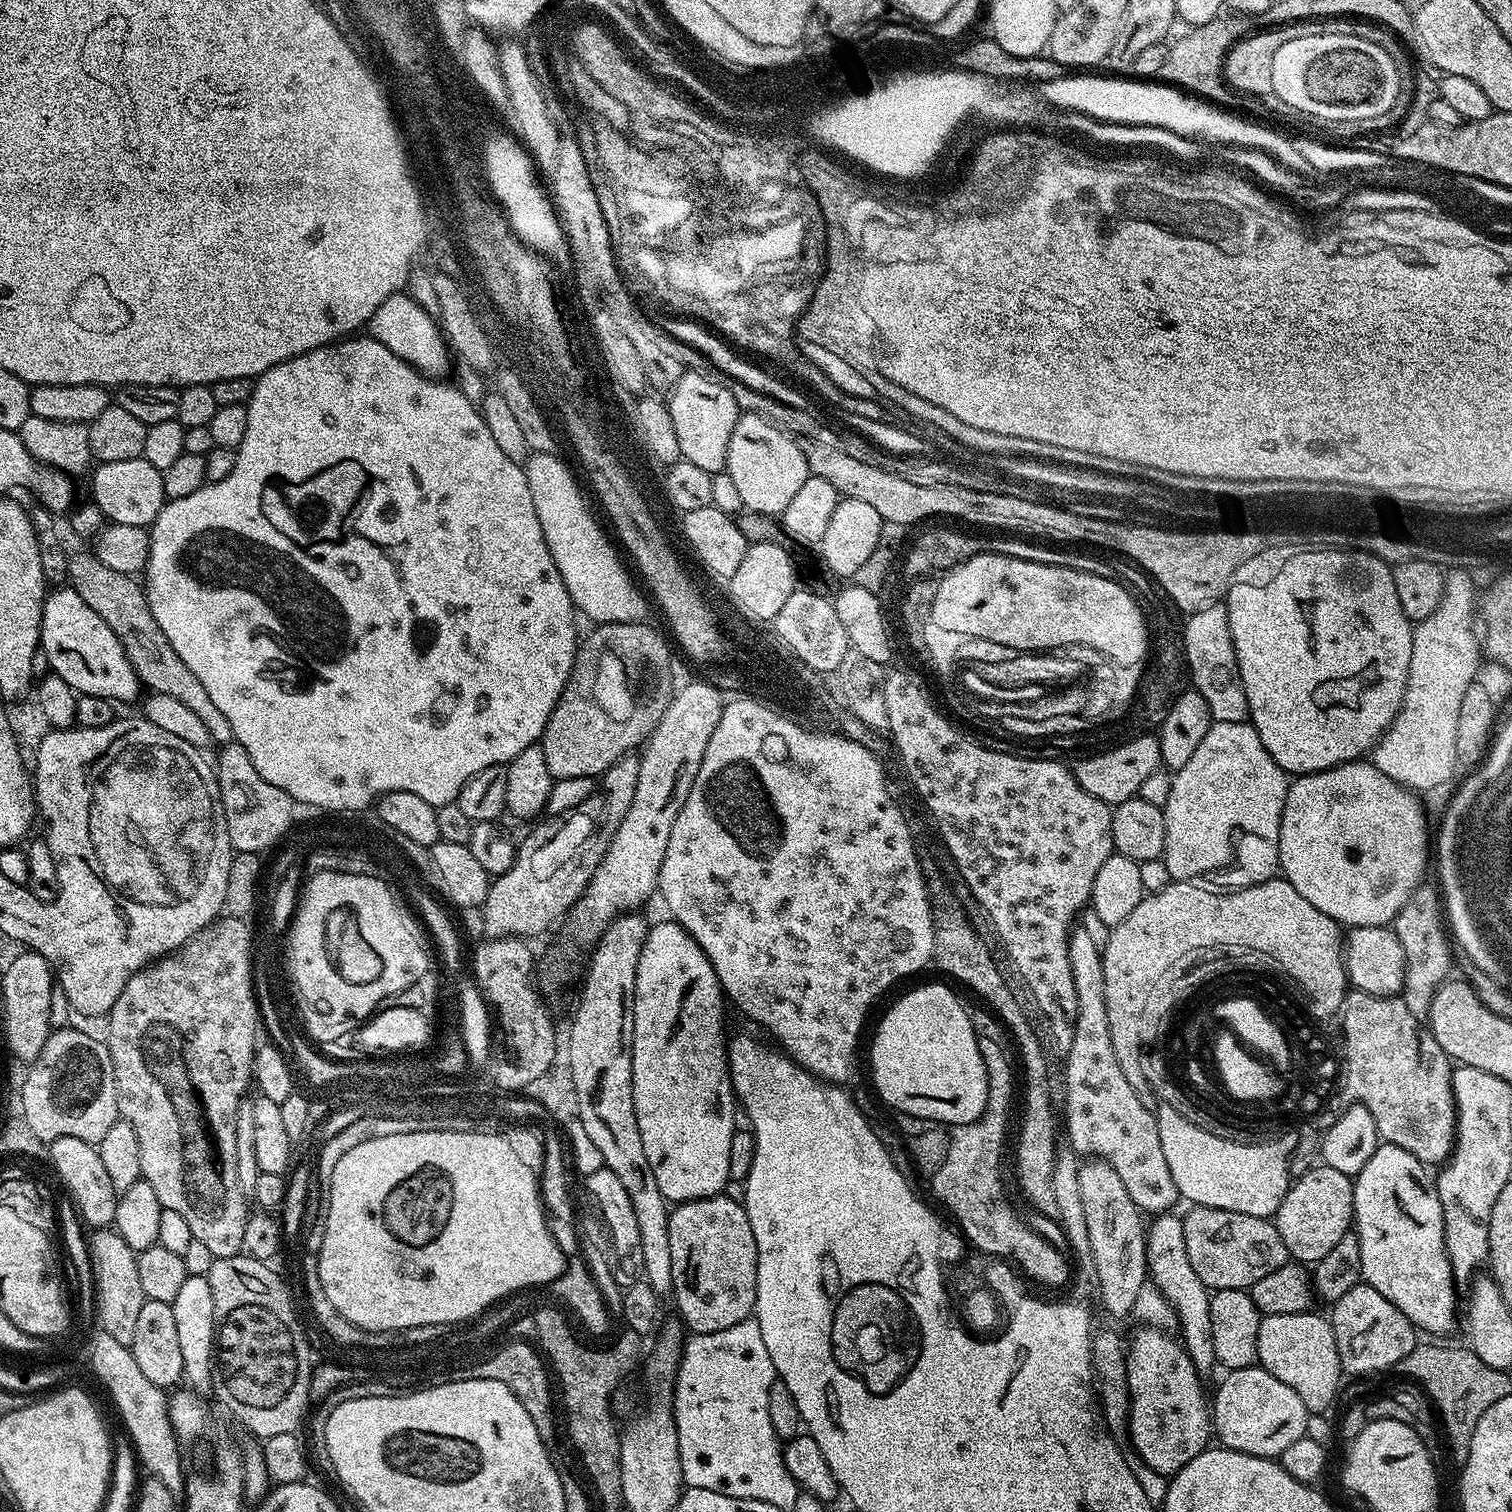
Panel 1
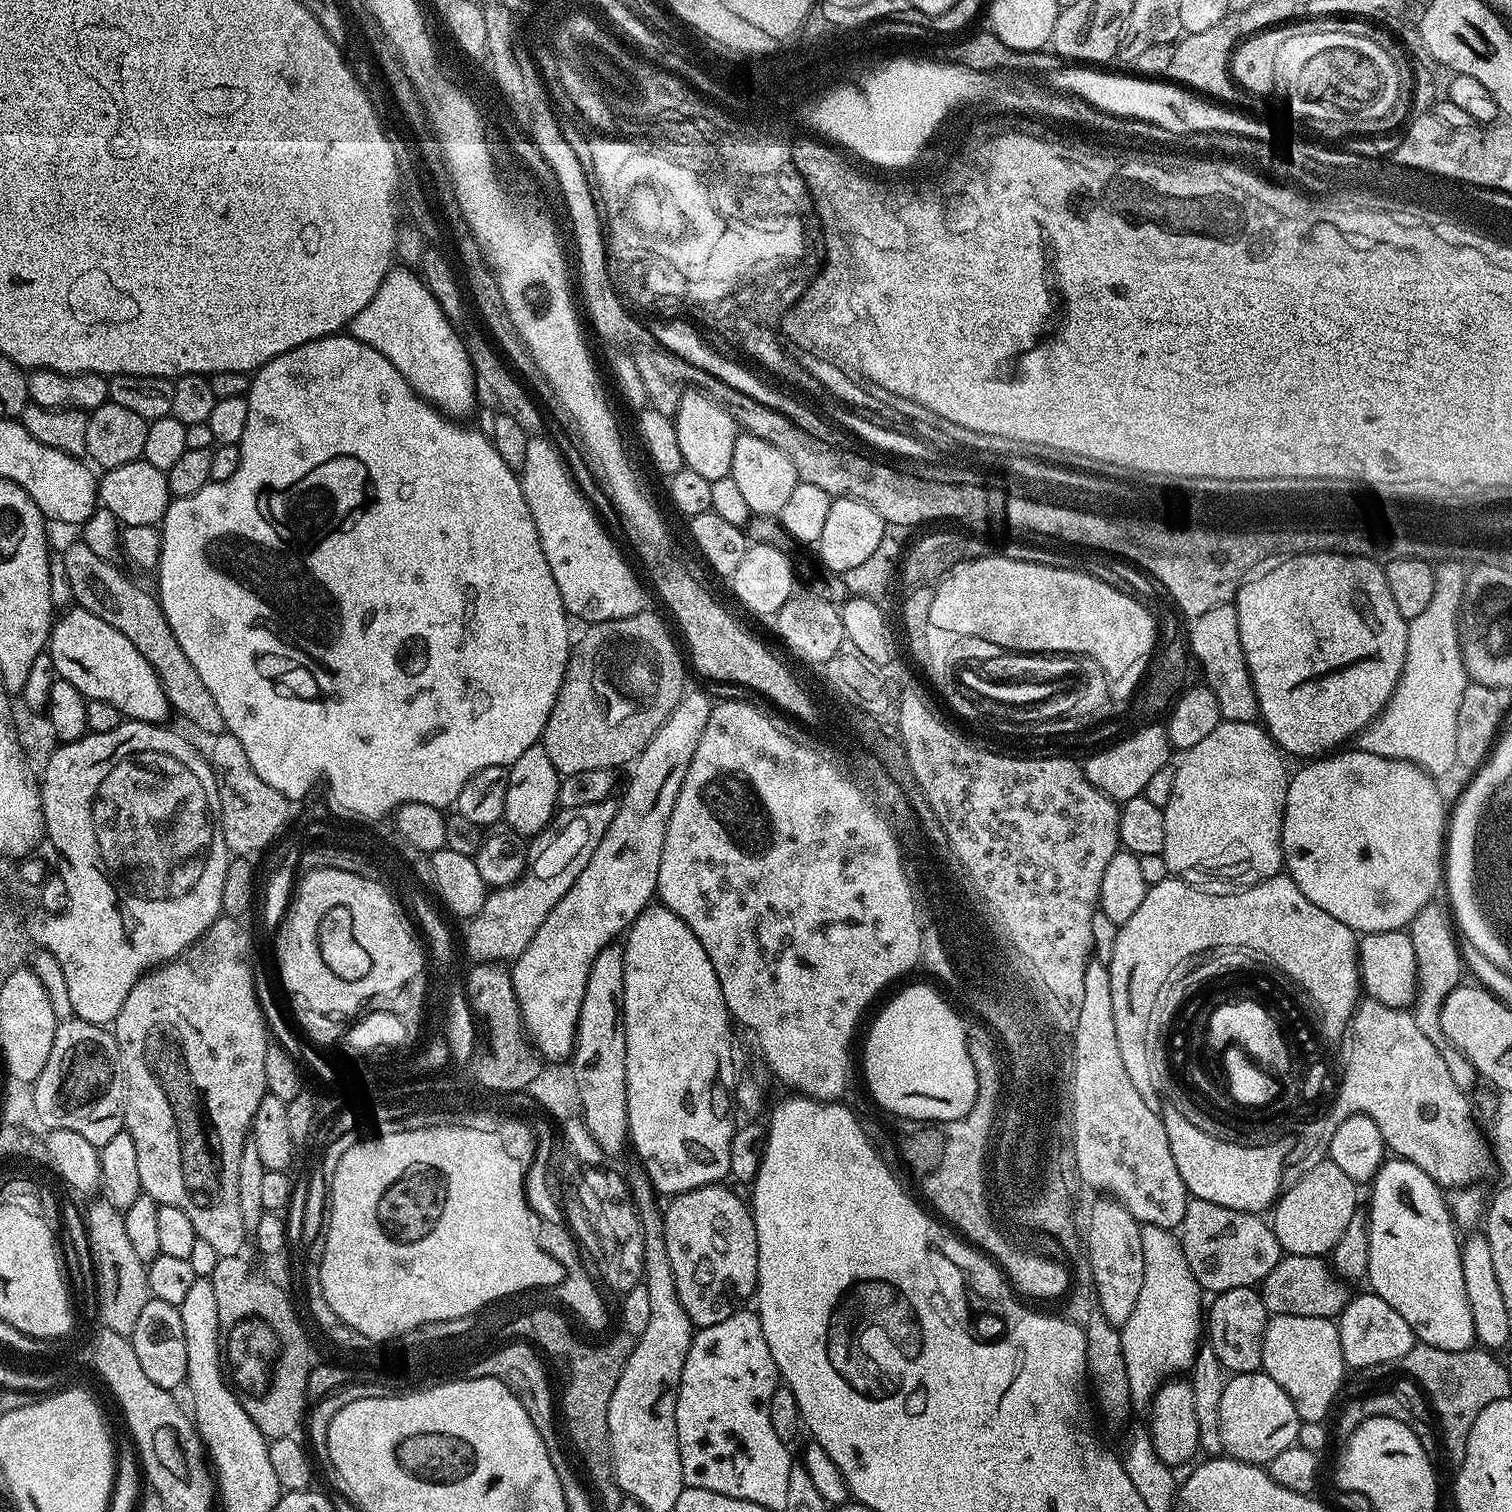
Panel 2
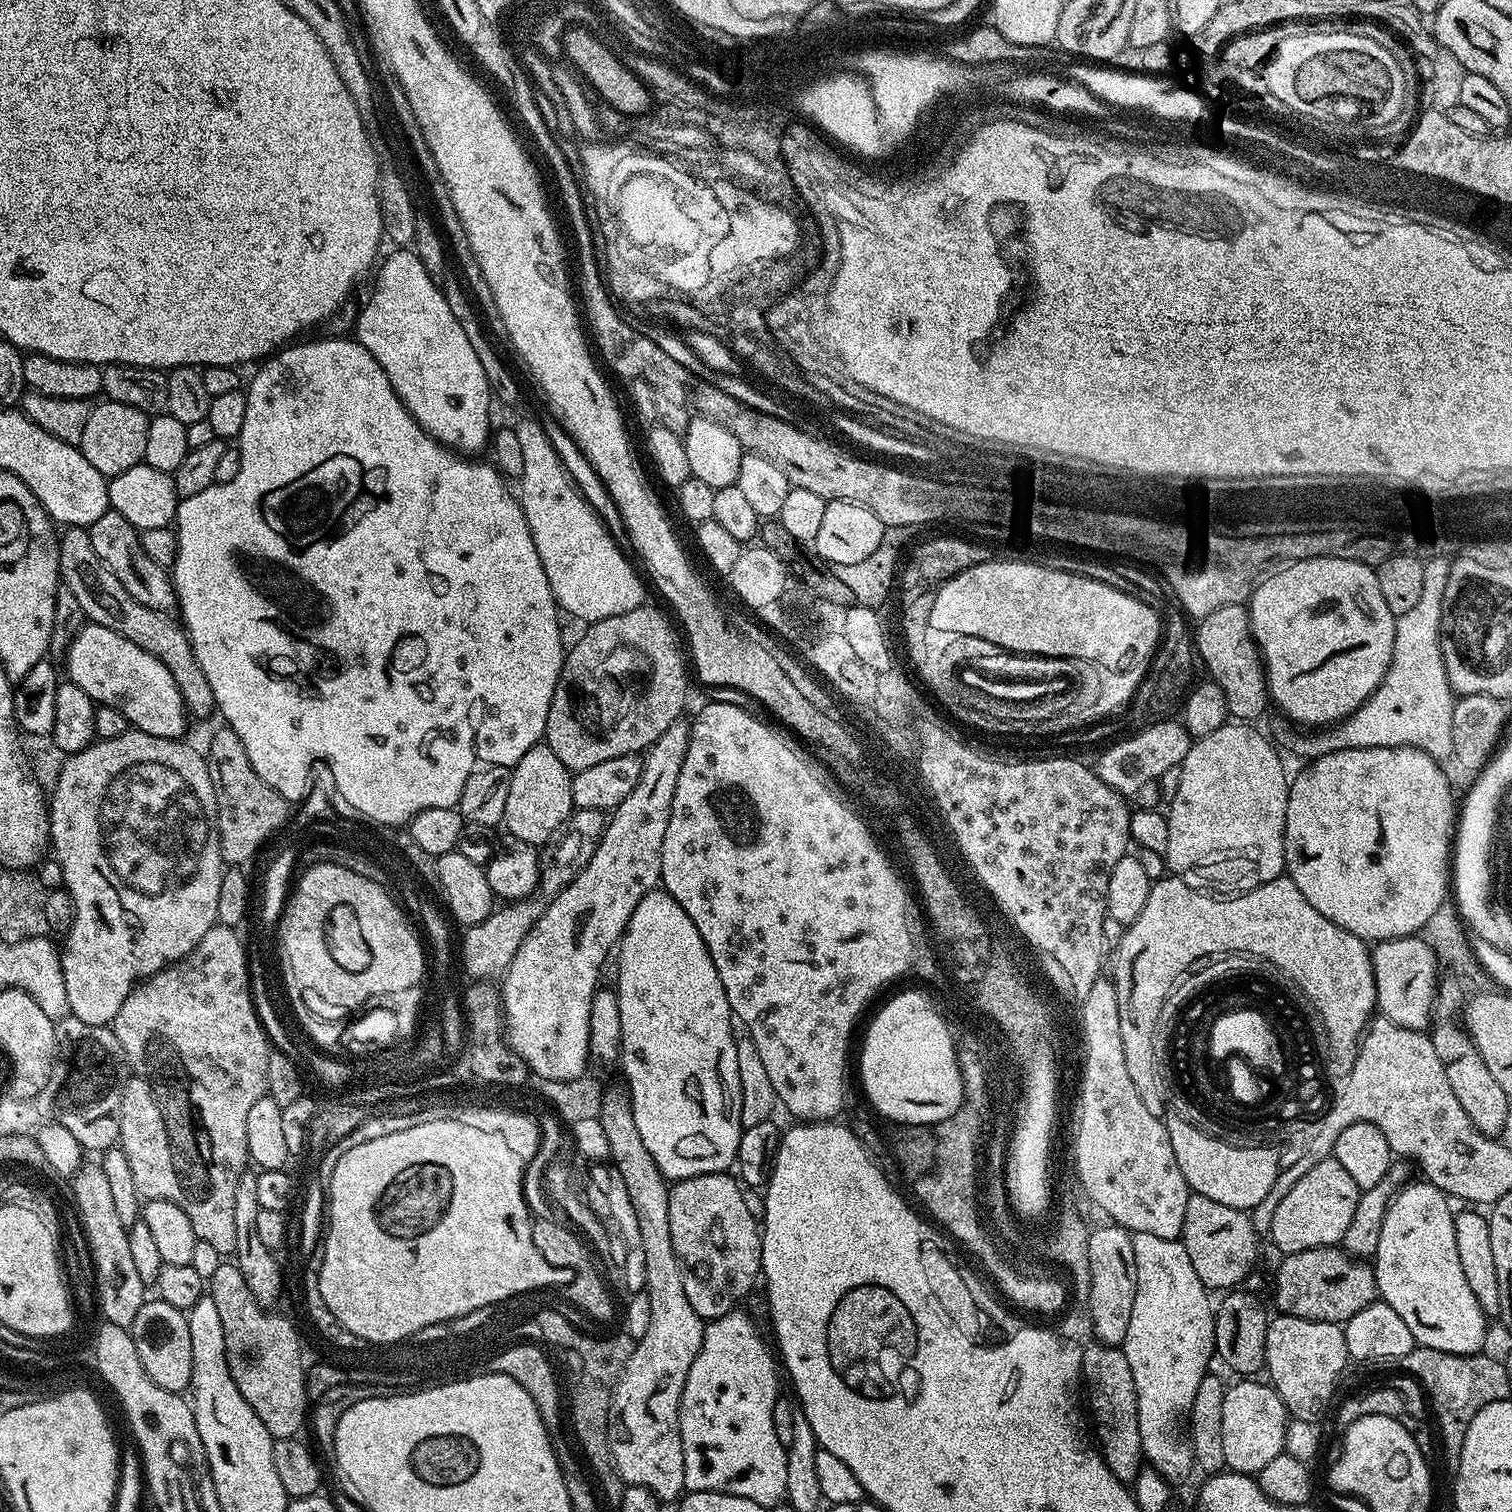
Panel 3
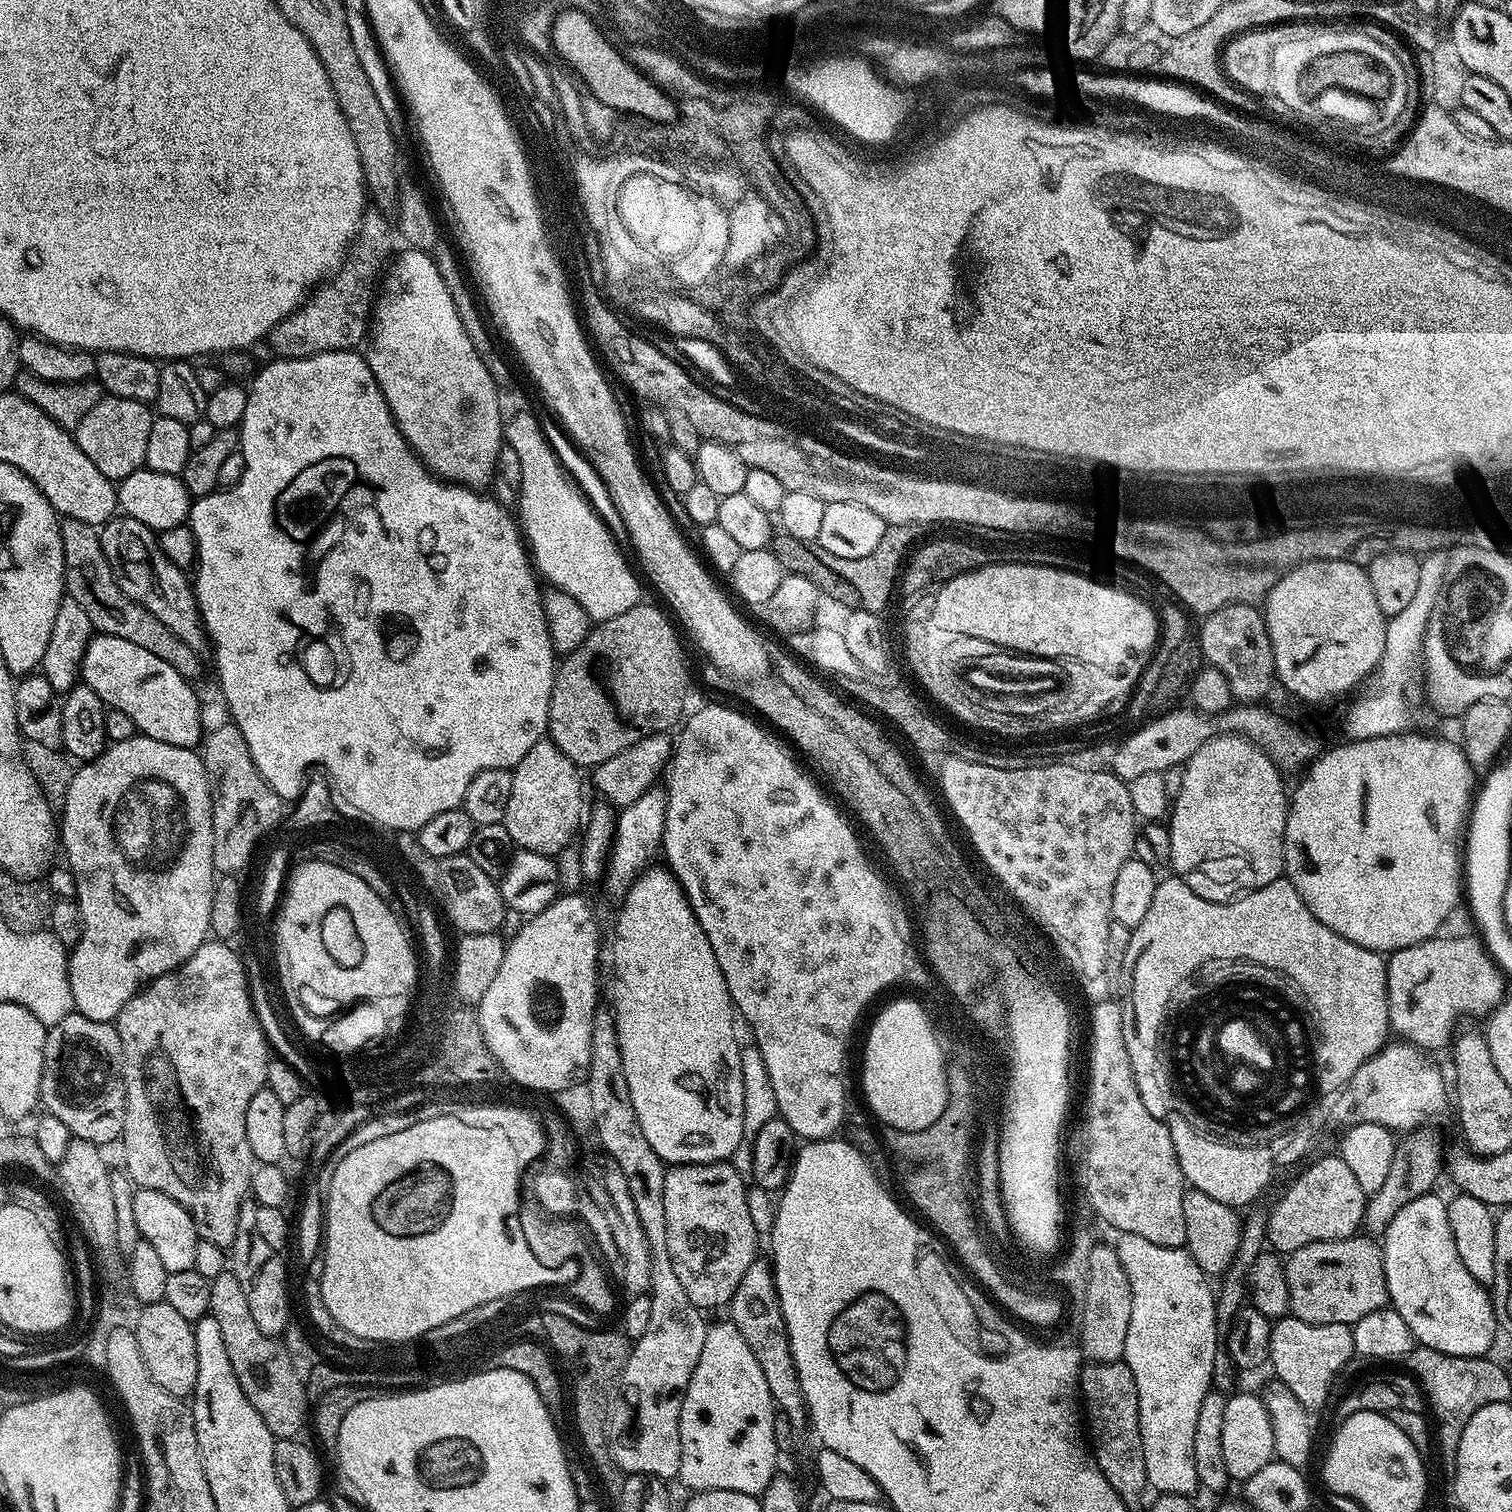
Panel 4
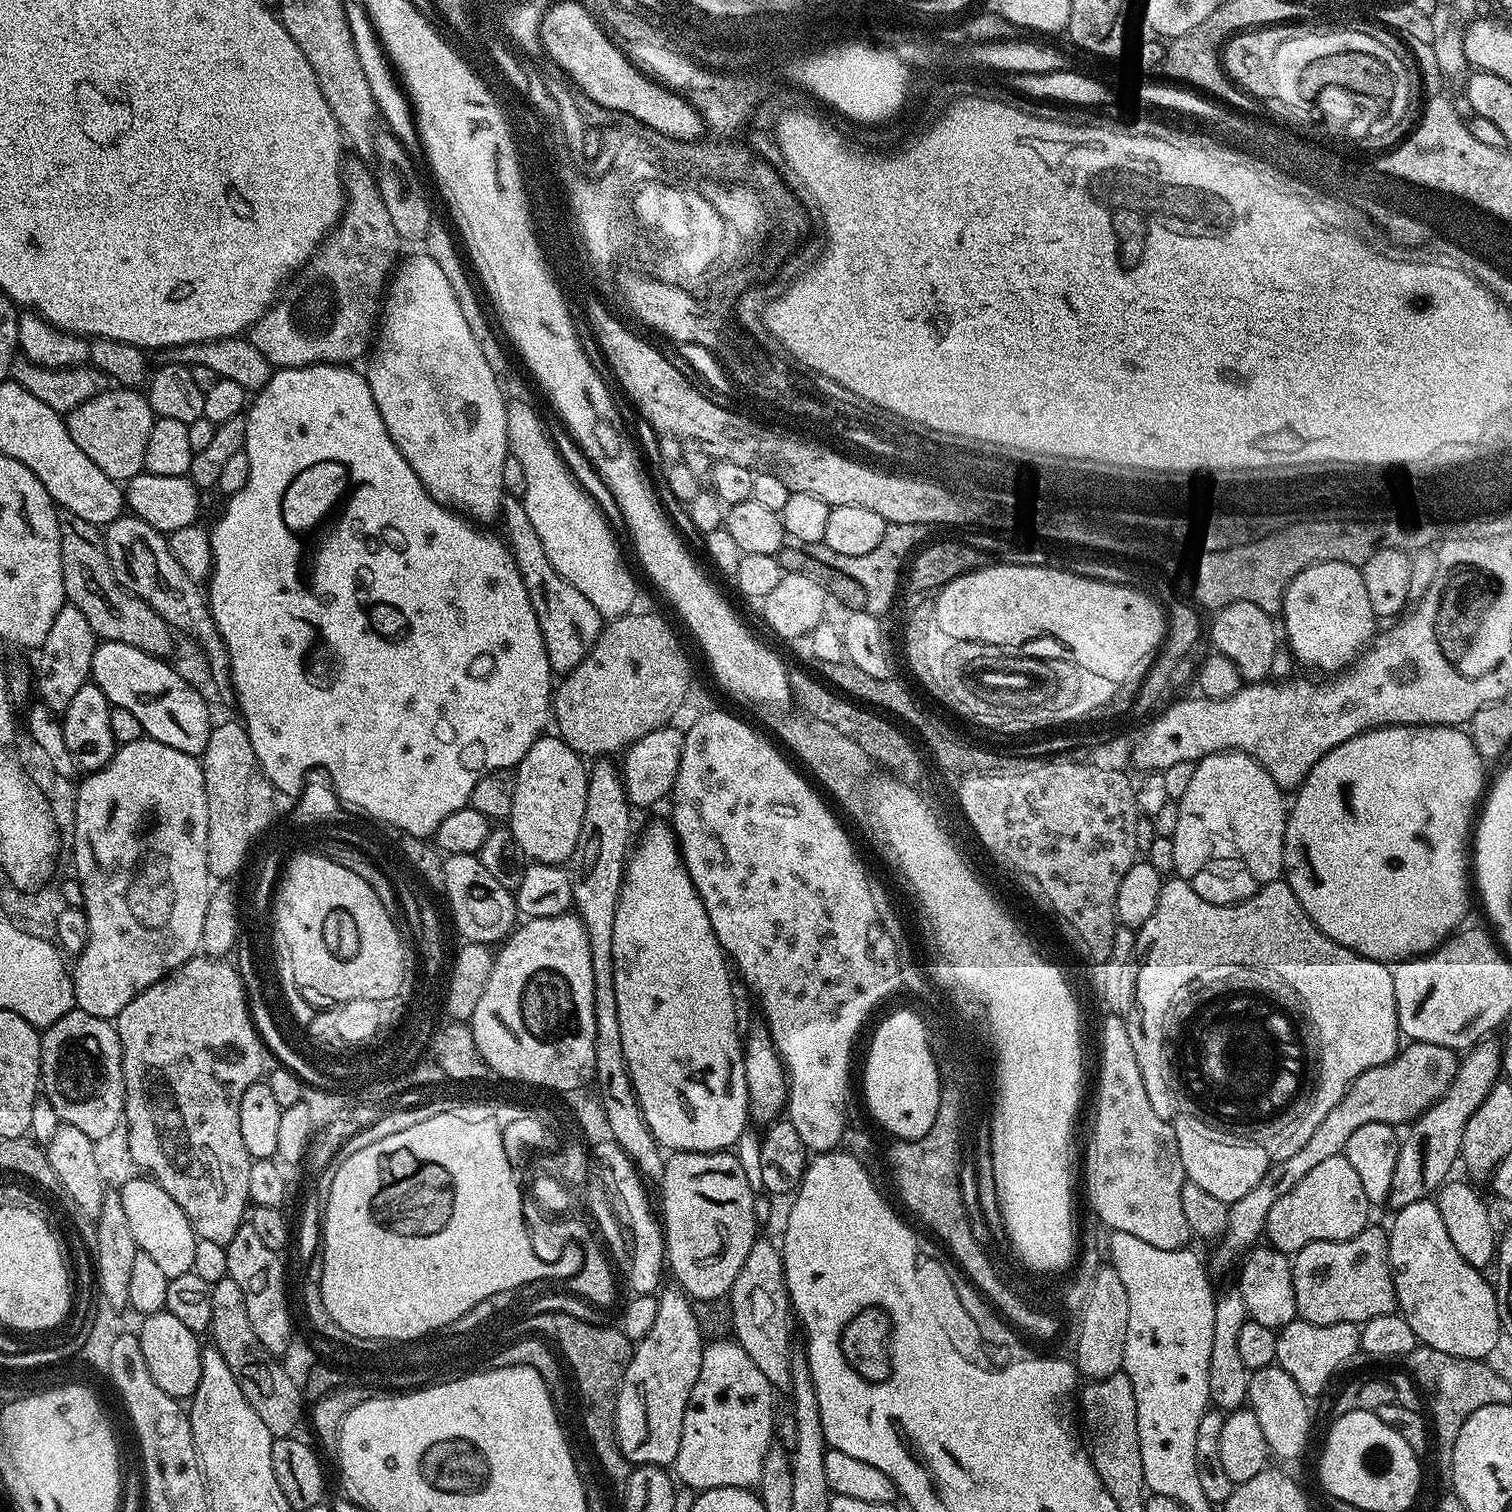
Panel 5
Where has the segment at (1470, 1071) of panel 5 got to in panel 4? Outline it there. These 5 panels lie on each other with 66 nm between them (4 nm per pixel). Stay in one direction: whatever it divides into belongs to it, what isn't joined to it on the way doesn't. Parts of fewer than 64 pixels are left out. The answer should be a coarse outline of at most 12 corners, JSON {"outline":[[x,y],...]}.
{"outline":[[1428,1126],[1397,1143],[1363,1231],[1383,1237],[1394,1214],[1433,1191],[1446,1147]]}

